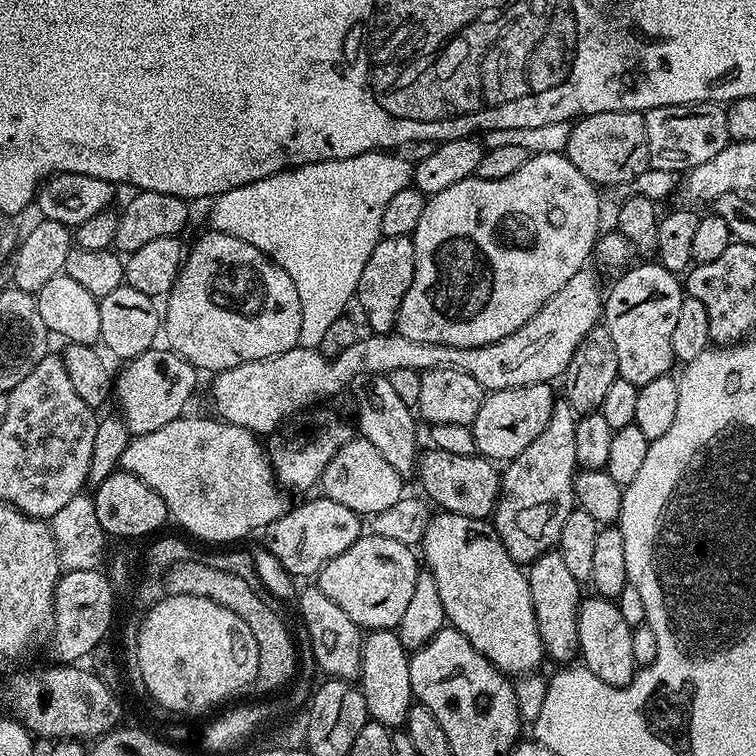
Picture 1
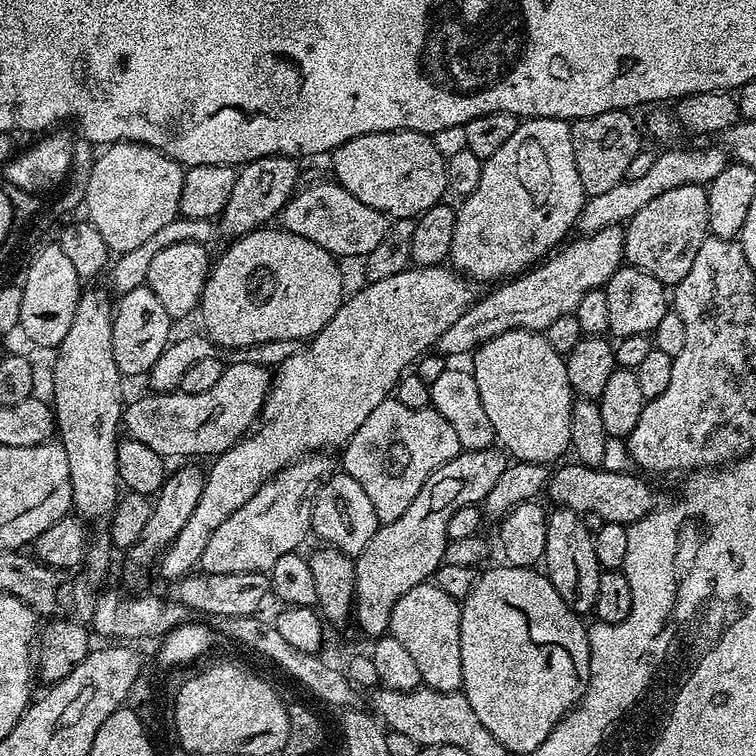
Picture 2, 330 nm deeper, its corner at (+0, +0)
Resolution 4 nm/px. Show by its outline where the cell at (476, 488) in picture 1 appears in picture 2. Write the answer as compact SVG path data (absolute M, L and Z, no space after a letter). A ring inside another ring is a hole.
M579 462L571 463L561 463L549 475L546 496L553 500L551 503L555 507L569 508L581 514L588 511L597 513L602 516L606 524L625 526L638 522L657 508L655 490L642 477L632 476L631 471L606 472L603 467L588 468Z

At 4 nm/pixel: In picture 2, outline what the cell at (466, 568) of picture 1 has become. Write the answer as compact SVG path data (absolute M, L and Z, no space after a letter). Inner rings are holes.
M485 567L460 606L463 694L474 706L482 726L504 744L509 753L531 754L550 738L550 730L572 711L590 682L588 628L581 617L554 590L547 575L536 568Z

